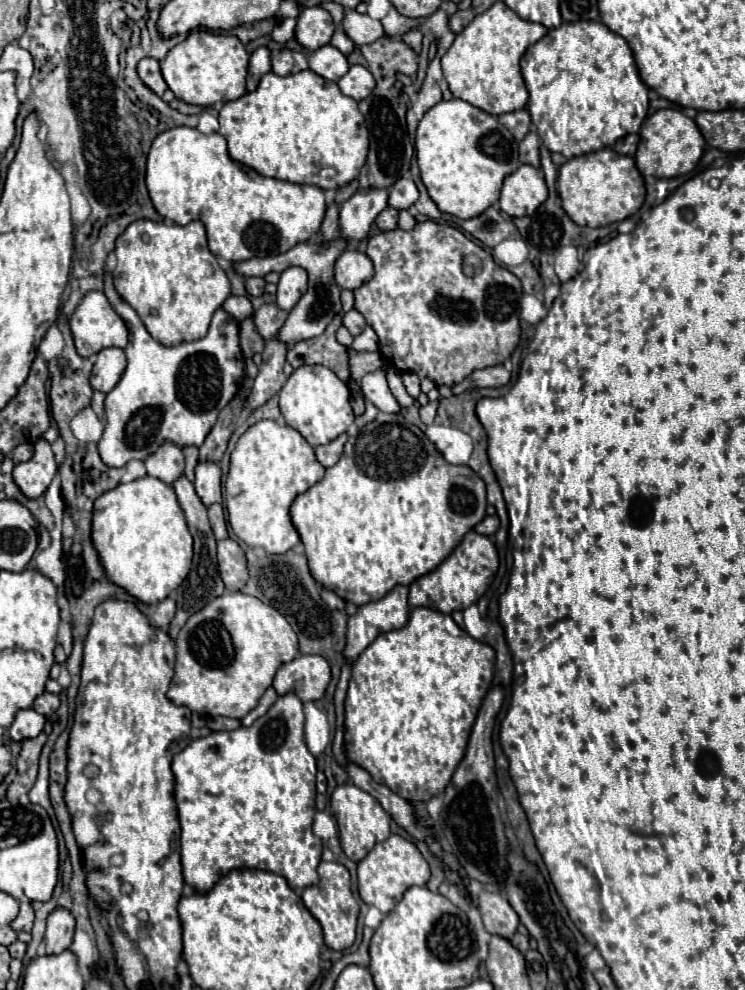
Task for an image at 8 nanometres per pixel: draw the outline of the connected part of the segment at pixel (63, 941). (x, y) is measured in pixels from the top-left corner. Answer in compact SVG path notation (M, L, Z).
M56 909L48 917L46 955L54 955L70 949L72 937L74 937L74 917L66 909Z

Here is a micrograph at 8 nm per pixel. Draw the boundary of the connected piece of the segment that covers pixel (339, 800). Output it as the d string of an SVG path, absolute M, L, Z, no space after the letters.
M352 783L336 787L336 791L330 797L330 813L336 817L338 823L340 845L346 857L352 859L354 863L362 861L362 857L366 857L366 853L370 853L370 849L378 841L386 841L386 837L390 837L390 823L392 823L390 815L380 807L380 803L372 795L368 795L366 791L358 789Z

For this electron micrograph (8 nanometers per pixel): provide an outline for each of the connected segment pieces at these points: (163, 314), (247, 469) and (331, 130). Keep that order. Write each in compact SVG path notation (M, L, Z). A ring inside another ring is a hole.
M138 219L116 239L114 253L118 263L112 275L118 295L138 313L148 333L162 345L178 345L202 339L208 333L214 311L220 309L220 305L230 297L230 283L224 269L208 249L206 231L200 221L192 221L180 227Z
M260 421L260 423L252 425L252 427L238 439L238 443L236 443L234 451L232 451L232 457L230 457L230 473L228 473L228 479L226 479L226 509L228 509L228 523L230 523L232 531L234 531L236 537L238 537L240 541L244 541L248 547L262 547L266 553L286 553L286 551L290 551L294 545L300 543L298 531L294 529L294 525L292 525L292 521L290 521L290 505L292 505L292 501L294 501L300 493L306 493L306 491L308 491L312 485L316 485L322 477L324 477L324 467L322 467L322 465L318 463L318 459L314 457L314 449L308 445L308 441L306 441L296 429L292 429L292 427L288 427L288 425L280 427L276 421Z
M306 69L294 75L280 77L276 73L266 73L254 93L224 103L218 115L220 135L228 141L230 159L242 163L264 177L274 177L280 181L290 181L298 185L314 185L320 189L342 189L354 181L366 163L368 153L368 129L362 123L362 113L352 97L340 93L334 81L318 77L314 71Z

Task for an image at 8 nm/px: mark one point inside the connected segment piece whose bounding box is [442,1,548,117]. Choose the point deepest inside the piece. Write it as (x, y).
(482, 67)

